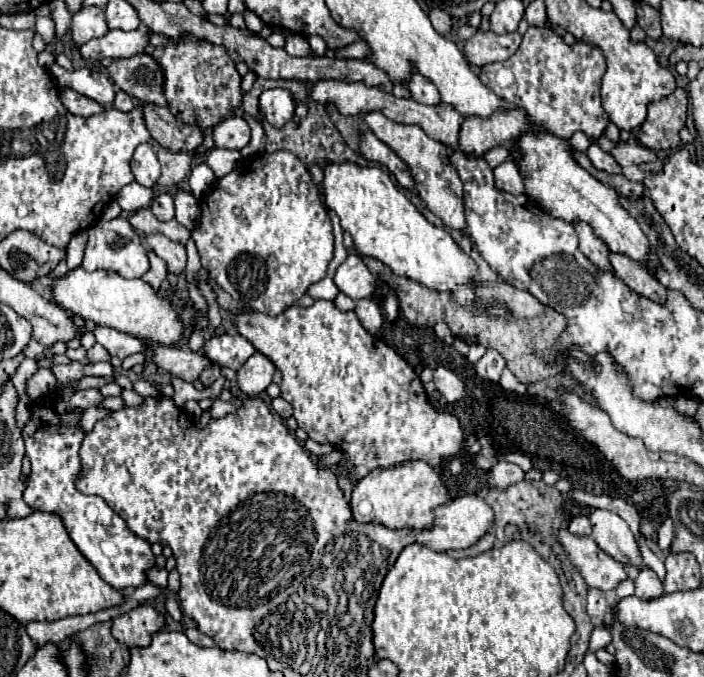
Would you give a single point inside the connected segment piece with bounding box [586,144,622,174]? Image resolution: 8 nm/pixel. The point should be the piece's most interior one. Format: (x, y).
(602, 160)

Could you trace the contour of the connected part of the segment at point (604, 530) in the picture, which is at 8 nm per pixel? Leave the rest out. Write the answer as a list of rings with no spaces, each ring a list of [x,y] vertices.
[[[592,510],[590,512],[592,522],[592,538],[604,550],[608,556],[622,564],[634,564],[644,566],[642,554],[636,546],[636,540],[628,528],[628,524],[614,512],[608,510]]]

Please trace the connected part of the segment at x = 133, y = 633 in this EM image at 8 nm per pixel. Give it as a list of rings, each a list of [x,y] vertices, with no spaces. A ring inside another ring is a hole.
[[[140,604],[134,610],[116,616],[112,620],[112,636],[130,646],[148,646],[154,632],[162,630],[164,616],[160,616],[152,606]]]

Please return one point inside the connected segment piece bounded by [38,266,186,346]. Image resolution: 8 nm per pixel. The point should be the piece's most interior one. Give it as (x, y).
(131, 306)

